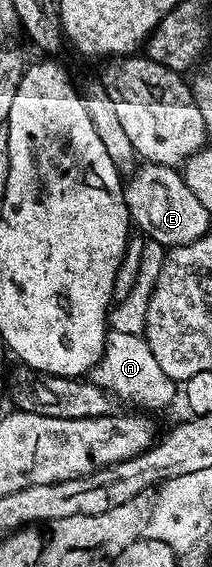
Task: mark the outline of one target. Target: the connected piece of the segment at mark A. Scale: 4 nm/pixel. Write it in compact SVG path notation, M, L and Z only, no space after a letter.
M110 332L105 338L103 355L91 371L91 380L112 394L118 402L130 401L133 405L153 405L156 401L169 401L179 393L178 382L164 374L155 355L151 355L151 347L139 333L123 335Z

